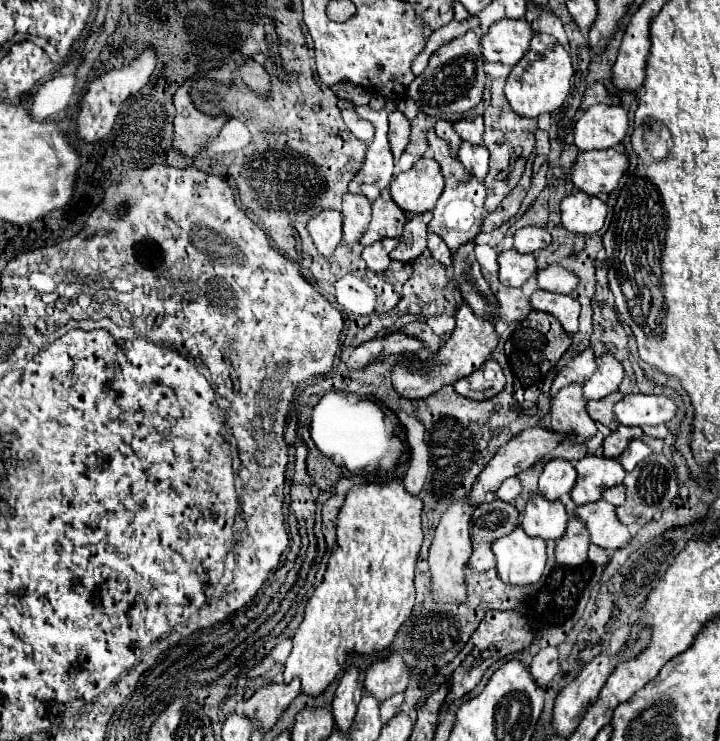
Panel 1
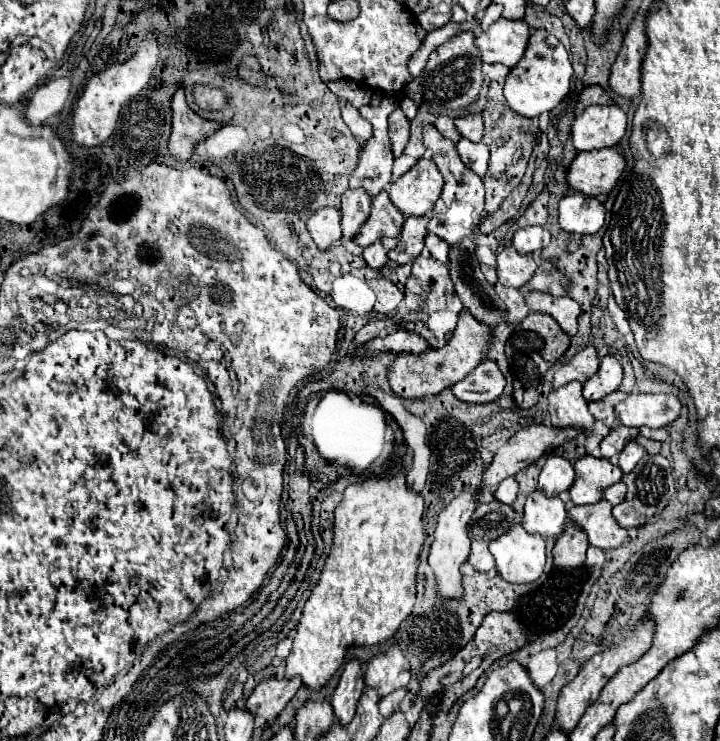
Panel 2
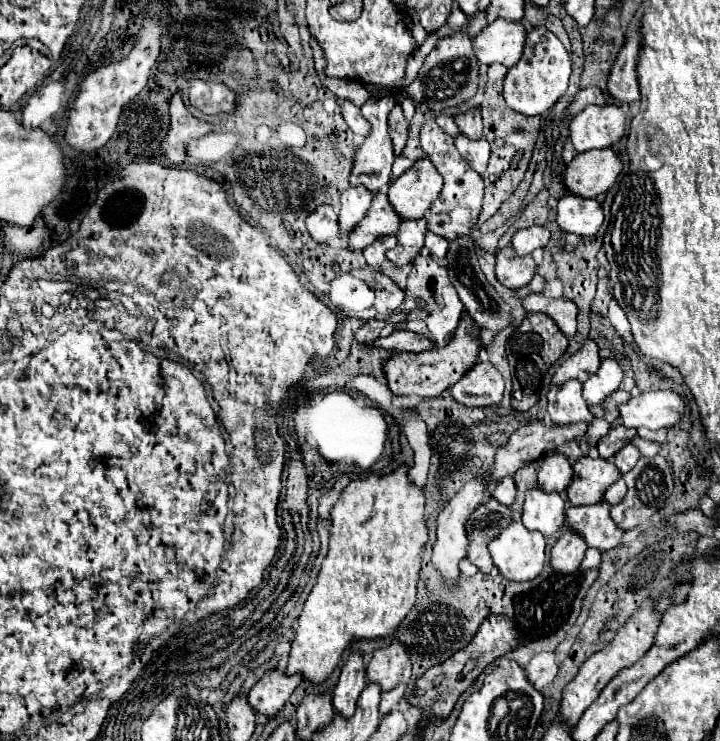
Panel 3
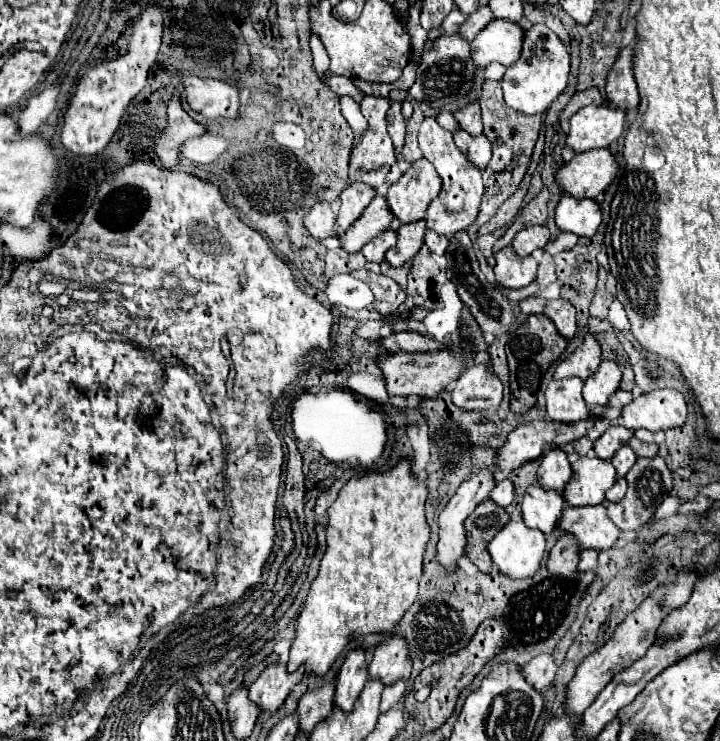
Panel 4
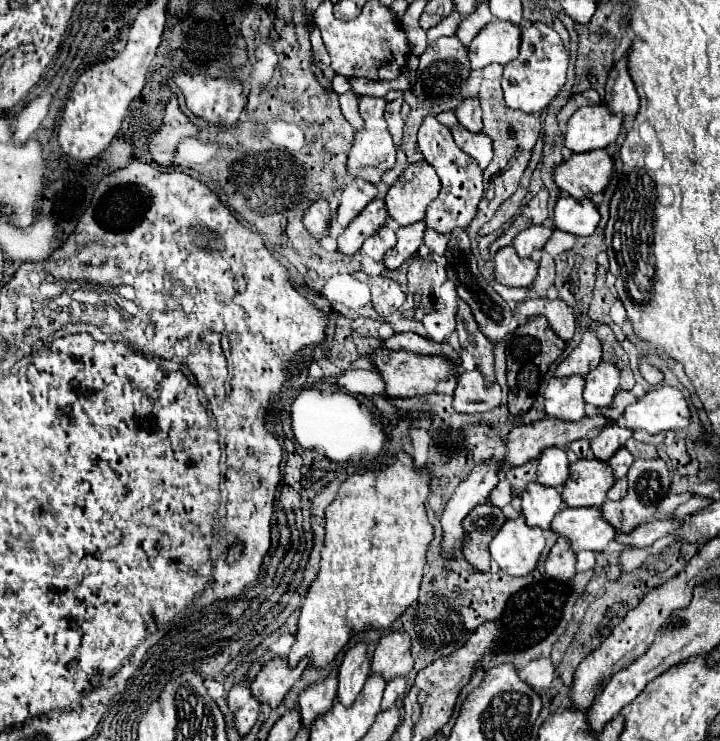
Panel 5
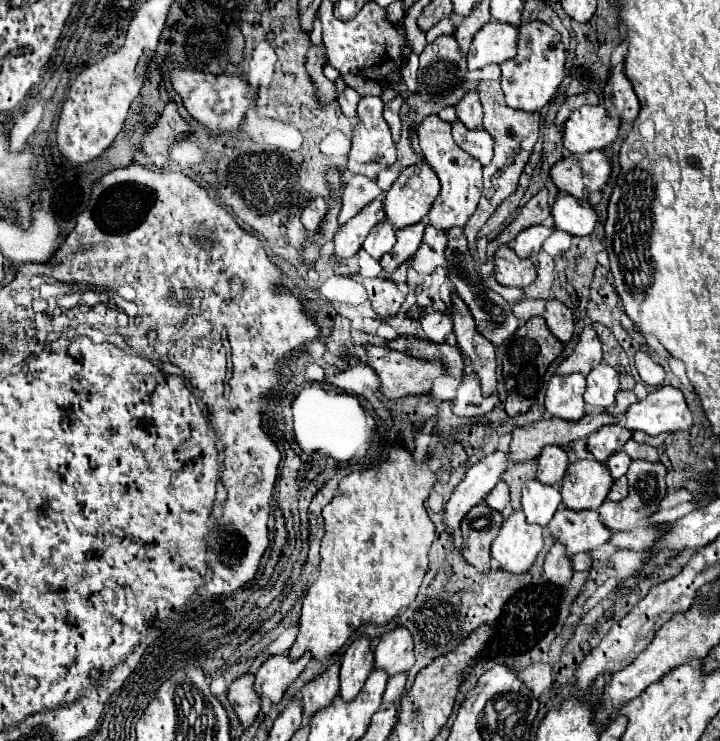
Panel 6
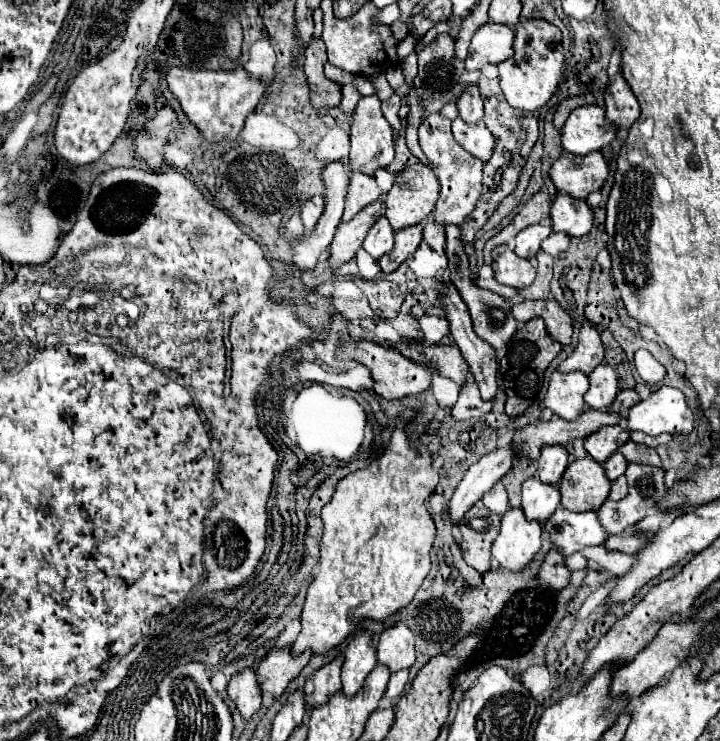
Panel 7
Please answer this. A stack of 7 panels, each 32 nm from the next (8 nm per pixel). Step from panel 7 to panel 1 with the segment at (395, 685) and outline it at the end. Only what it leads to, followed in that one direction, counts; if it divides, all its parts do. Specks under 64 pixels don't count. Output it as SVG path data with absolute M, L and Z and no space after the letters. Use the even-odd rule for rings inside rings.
M400 692L396 696L390 696L388 700L384 700L380 704L380 718L382 718L382 722L388 722L392 716L396 716L400 712L402 702L404 702L404 692Z

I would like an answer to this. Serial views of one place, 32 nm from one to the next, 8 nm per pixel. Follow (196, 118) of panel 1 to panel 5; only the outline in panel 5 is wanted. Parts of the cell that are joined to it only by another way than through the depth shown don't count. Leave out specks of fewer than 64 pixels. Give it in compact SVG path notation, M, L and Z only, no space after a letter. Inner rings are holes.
M172 98L166 104L162 126L154 134L150 134L148 140L146 140L148 150L152 154L152 160L158 166L168 168L168 164L172 162L172 156L174 156L174 148L184 138L190 138L190 136L196 136L196 134L198 134L198 128L180 112L178 100Z

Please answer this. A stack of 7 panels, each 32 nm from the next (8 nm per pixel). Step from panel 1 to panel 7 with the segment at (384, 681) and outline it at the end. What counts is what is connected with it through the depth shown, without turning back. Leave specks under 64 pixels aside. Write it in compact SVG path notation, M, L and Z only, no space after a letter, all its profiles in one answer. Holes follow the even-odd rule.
M396 622L380 634L378 664L388 666L390 672L398 672L414 664L414 634L404 622Z

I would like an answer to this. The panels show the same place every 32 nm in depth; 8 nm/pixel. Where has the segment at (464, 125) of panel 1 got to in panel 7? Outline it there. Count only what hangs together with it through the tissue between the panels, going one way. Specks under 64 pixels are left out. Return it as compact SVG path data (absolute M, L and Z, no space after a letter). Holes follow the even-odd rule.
M468 84L466 90L462 92L462 96L456 102L460 118L468 124L482 124L482 114L484 114L484 104L482 104L482 96L476 84Z

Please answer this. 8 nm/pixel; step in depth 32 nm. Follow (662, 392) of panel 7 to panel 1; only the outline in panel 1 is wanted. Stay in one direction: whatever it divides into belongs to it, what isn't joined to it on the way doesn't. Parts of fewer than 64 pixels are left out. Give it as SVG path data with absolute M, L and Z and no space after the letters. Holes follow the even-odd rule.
M628 394L614 406L614 416L624 426L658 426L670 422L678 412L672 398L654 394Z

